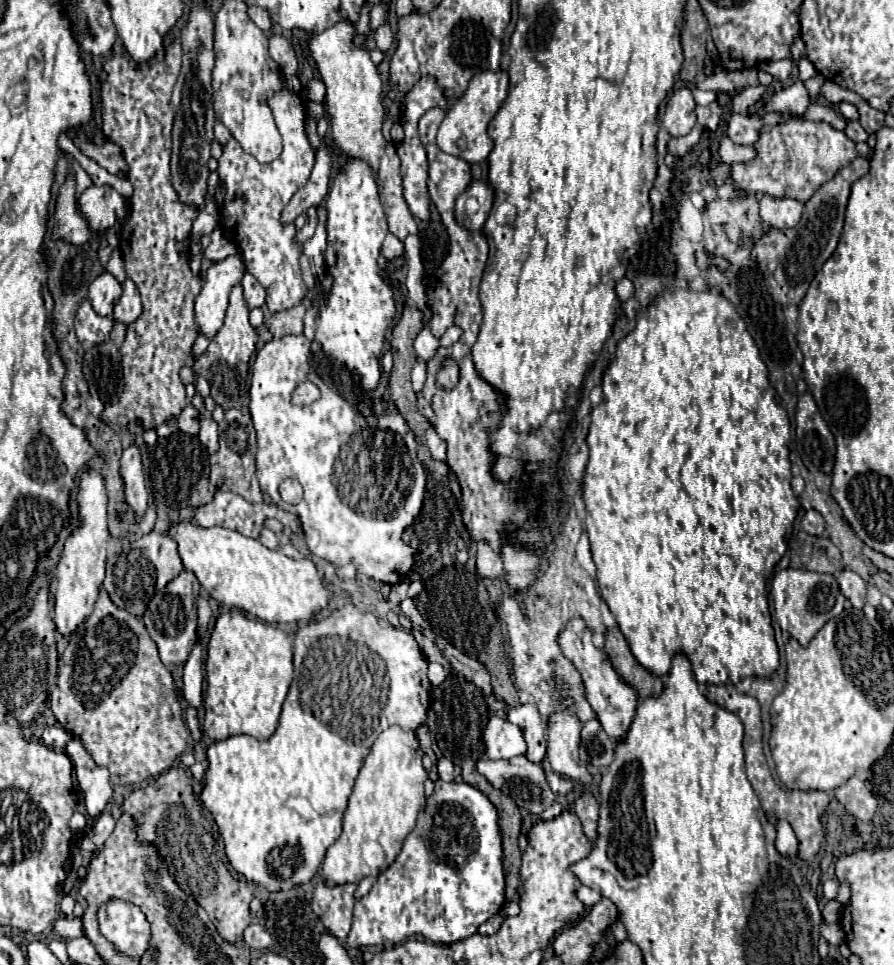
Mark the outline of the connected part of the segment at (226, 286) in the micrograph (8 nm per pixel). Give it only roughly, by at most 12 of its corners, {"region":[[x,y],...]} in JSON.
{"region":[[240,254],[214,262],[196,296],[196,328],[216,336],[228,294],[244,276]]}

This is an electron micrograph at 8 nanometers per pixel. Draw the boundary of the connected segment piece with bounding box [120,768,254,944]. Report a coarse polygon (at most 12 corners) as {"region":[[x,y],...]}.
{"region":[[182,768],[124,798],[218,934],[242,942],[254,888],[220,860]]}

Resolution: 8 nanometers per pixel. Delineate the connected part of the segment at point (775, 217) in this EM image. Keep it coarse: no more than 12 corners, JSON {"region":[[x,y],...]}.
{"region":[[760,198],[766,228],[794,228],[804,204],[792,198]]}

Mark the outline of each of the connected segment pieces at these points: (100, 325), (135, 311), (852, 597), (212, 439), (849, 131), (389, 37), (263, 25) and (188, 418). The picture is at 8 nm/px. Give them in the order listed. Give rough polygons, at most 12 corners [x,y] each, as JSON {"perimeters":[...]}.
{"perimeters":[[[88,300],[78,304],[74,326],[80,342],[106,342],[112,320]],[[126,278],[114,318],[122,324],[140,316],[140,292]],[[840,570],[836,582],[854,608],[866,600],[866,582],[854,570]],[[202,418],[198,438],[210,454],[218,450],[218,424]],[[858,122],[846,124],[844,134],[854,142],[866,142],[868,134]],[[388,20],[375,31],[378,48],[386,52],[394,35]],[[248,6],[248,16],[260,30],[270,32],[272,22],[264,8]],[[190,404],[178,416],[184,434],[198,434],[198,410]]]}

